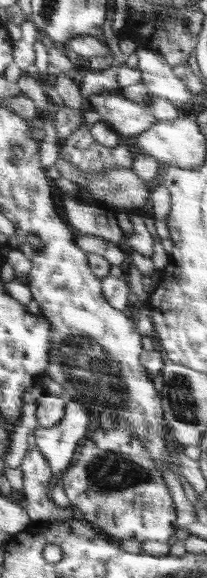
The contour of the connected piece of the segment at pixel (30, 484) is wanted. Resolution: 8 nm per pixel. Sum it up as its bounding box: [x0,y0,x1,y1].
[21,446,73,524]

